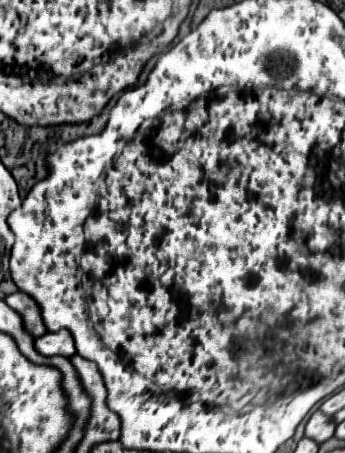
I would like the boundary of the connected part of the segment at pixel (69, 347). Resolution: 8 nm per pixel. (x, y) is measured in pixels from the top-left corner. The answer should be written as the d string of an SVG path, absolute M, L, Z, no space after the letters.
M57 331L57 333L45 333L35 339L35 349L37 353L45 357L61 355L61 357L73 357L75 355L75 345L71 339L69 331Z

